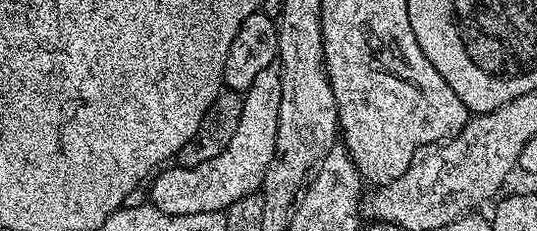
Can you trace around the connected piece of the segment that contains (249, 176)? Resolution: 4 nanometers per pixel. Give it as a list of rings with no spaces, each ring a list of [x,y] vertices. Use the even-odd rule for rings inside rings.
[[[276,67],[263,70],[249,89],[243,93],[243,118],[227,142],[225,152],[211,162],[203,162],[194,168],[169,166],[158,171],[148,185],[148,203],[167,215],[203,214],[222,212],[239,198],[257,192],[265,181],[265,171],[275,154],[275,134],[281,105],[281,74]],[[153,184],[153,185],[152,185]]]

